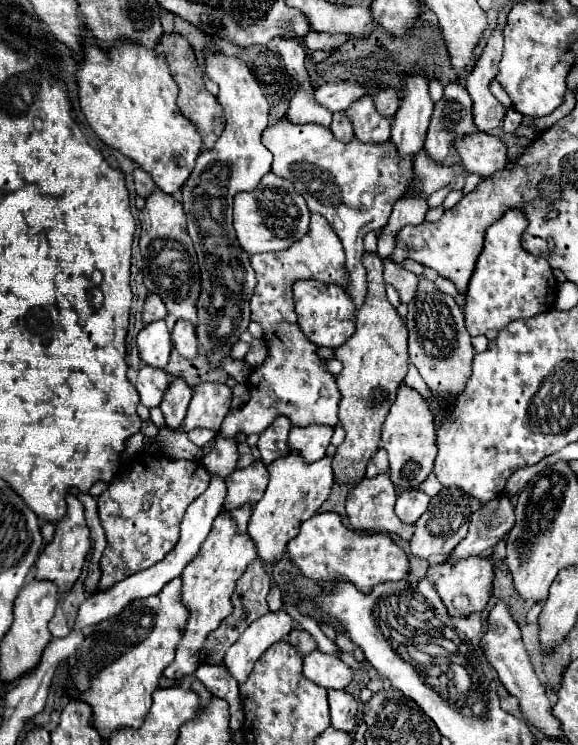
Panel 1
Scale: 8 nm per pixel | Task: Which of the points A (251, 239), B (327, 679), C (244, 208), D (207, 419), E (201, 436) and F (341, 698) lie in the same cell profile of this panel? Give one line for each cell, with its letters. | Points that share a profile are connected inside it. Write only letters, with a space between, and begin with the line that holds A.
A C
B
D
E
F

